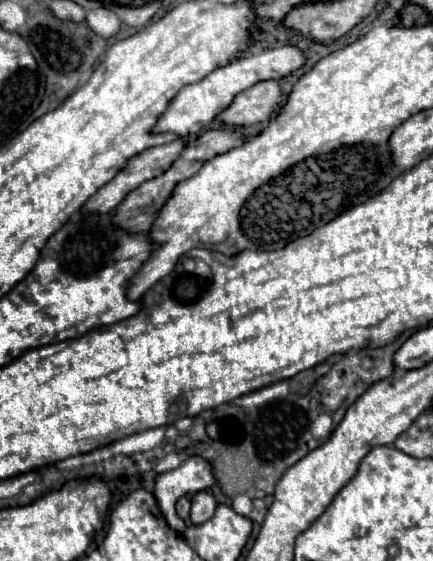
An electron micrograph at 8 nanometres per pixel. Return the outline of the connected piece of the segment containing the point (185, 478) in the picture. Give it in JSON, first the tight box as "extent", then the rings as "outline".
{"extent":[155,457,215,533],"outline":[[[189,457],[177,469],[159,473],[155,479],[155,499],[167,523],[183,533],[185,523],[175,513],[175,503],[183,495],[195,495],[215,483],[211,465],[203,457]]]}

